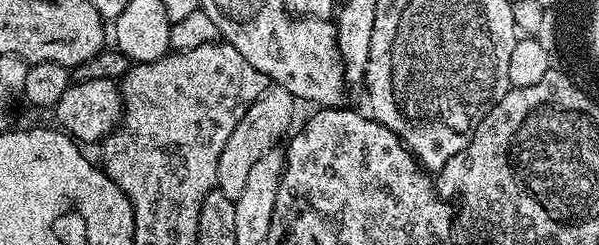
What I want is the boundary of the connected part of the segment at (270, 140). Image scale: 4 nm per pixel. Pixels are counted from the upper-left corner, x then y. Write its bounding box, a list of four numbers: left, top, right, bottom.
[216,84,295,201]

